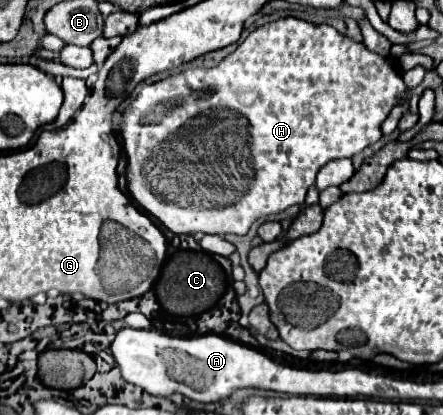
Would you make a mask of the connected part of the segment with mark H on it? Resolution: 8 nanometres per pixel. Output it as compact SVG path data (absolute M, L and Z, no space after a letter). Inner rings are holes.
M281 18L251 32L219 66L185 68L141 88L137 98L131 100L129 108L121 112L123 128L117 130L121 148L127 156L127 190L147 214L151 214L173 234L193 236L199 232L231 232L243 236L257 218L283 212L293 204L303 204L307 188L315 182L321 166L337 158L353 158L363 148L375 144L381 138L381 122L389 116L391 108L399 104L399 96L405 92L407 86L389 58L367 50L365 44L341 36L327 24L315 26L297 18ZM207 108L231 108L231 112L247 116L247 124L251 124L251 168L255 168L255 180L251 178L251 188L243 192L243 200L235 200L235 204L227 204L227 208L179 208L179 204L167 204L163 196L155 196L155 192L151 192L155 182L147 184L147 176L143 176L143 164L151 160L151 152L155 152L155 148L159 148L167 136L175 136L175 132L179 132L187 120L195 120L195 116L199 116L199 112L207 112Z

